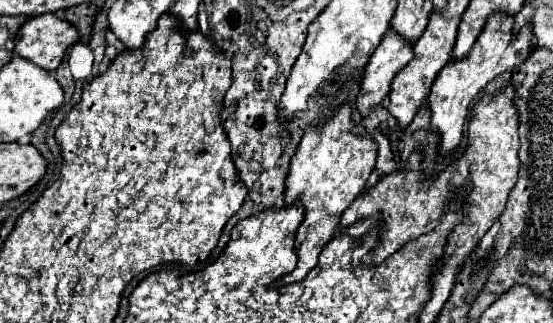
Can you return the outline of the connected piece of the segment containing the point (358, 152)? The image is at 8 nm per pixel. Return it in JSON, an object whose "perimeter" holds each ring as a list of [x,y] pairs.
{"perimeter":[[[349,105],[337,107],[331,119],[309,125],[305,129],[297,153],[291,159],[285,189],[285,205],[291,205],[295,201],[301,201],[305,205],[305,221],[297,231],[299,263],[295,271],[281,277],[277,285],[301,281],[313,269],[313,265],[317,265],[319,253],[333,239],[343,211],[355,201],[355,197],[365,187],[371,171],[375,169],[375,157],[377,143],[371,135],[367,135],[363,123],[353,123]]]}

